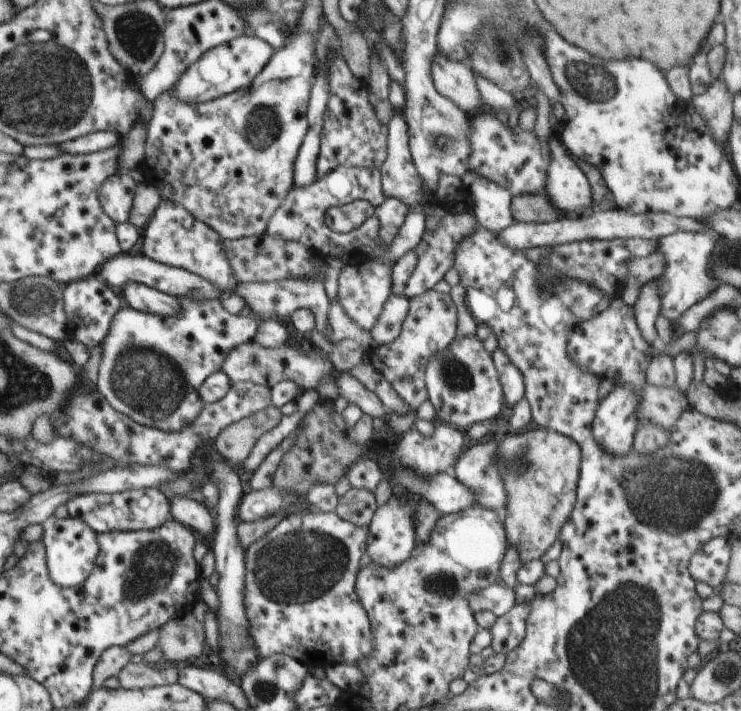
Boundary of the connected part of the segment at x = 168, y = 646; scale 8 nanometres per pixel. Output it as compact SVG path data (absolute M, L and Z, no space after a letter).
M188 612L174 616L160 628L158 646L166 661L186 663L190 658L198 658L204 650L205 626L203 621Z

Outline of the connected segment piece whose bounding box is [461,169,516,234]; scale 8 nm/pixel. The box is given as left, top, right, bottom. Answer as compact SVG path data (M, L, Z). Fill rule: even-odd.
M468 169L462 176L472 201L475 217L480 226L500 234L516 220L511 209L511 195L502 185L494 184Z

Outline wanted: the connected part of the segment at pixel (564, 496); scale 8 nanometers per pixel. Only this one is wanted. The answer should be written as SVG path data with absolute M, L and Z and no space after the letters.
M545 427L528 432L508 432L499 442L494 462L498 462L498 472L506 488L506 517L504 520L507 544L514 546L522 563L542 558L546 550L556 542L560 528L564 526L576 504L576 490L580 478L582 459L580 445L569 436Z

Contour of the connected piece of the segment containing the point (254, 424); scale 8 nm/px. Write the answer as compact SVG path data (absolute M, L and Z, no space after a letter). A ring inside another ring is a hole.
M271 404L225 429L222 429L214 440L218 454L239 467L247 458L256 441L265 432L278 426L283 414L280 409Z

